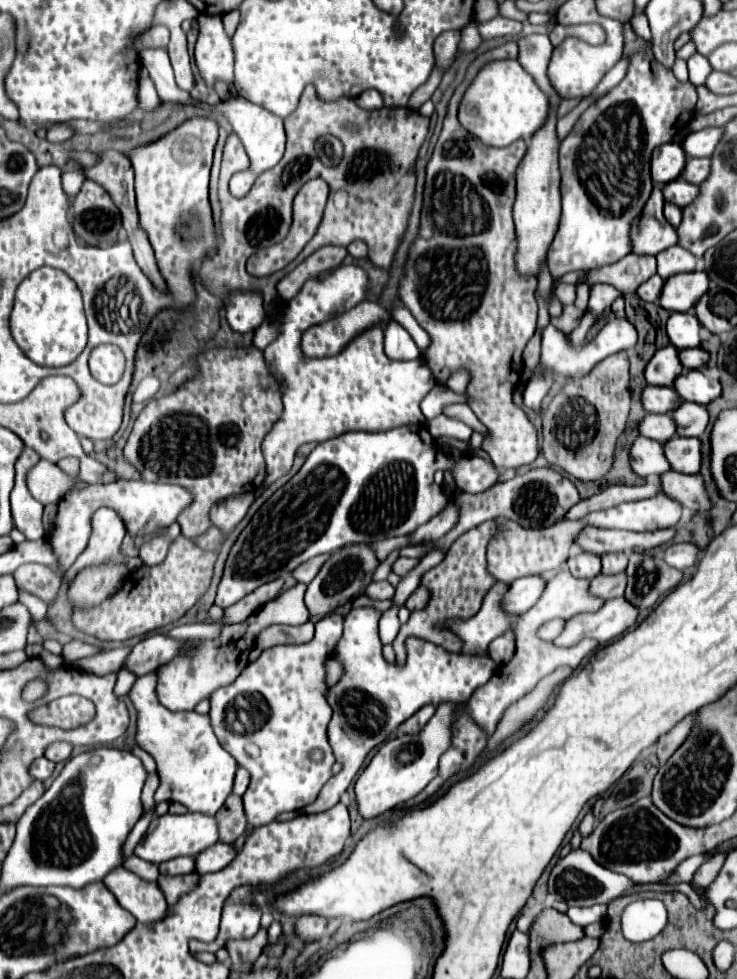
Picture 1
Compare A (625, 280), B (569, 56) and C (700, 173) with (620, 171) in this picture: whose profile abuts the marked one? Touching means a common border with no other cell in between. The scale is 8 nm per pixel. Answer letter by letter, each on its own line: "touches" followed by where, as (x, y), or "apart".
A: touches (608, 264)
B: touches (623, 39)
C: apart

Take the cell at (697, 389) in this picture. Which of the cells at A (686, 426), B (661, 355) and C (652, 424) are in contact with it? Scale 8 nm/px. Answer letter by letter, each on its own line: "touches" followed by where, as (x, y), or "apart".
A: touches (693, 402)
B: touches (677, 377)
C: apart

